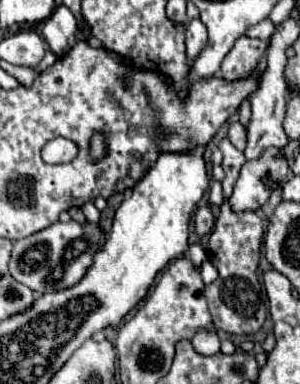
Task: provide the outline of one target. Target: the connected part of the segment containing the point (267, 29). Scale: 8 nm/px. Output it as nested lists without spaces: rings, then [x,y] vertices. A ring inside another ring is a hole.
[[[264,19],[262,23],[250,27],[246,35],[248,35],[248,37],[258,37],[258,39],[262,39],[262,41],[268,41],[272,33],[274,33],[274,23],[272,23],[270,19]]]

